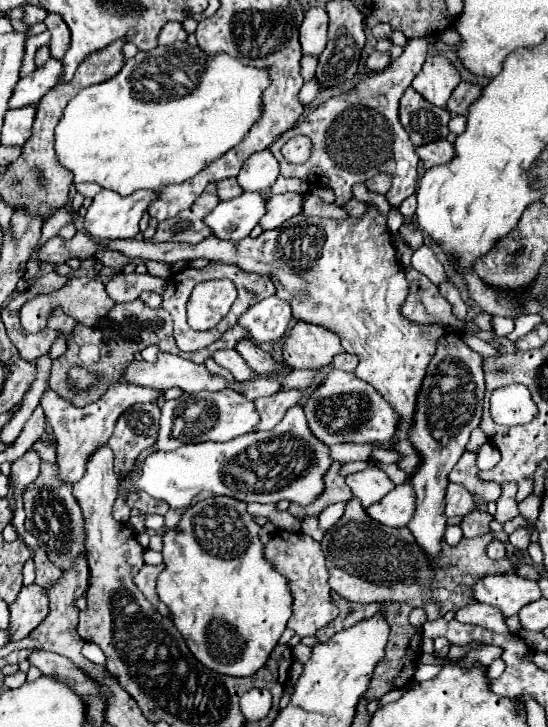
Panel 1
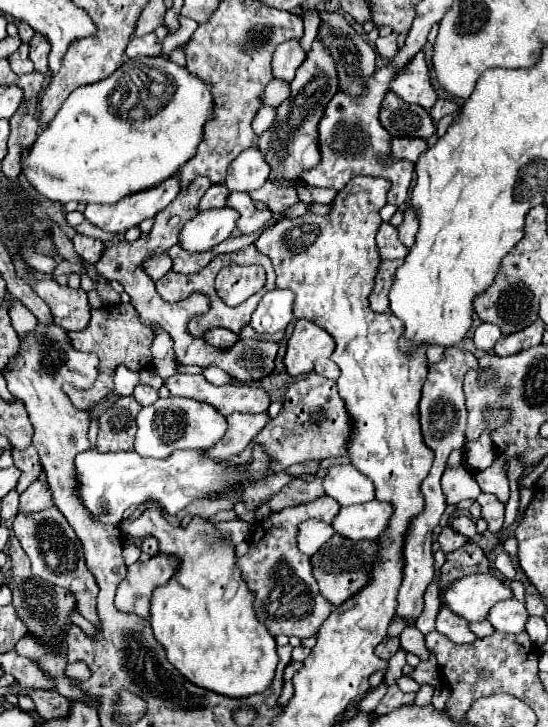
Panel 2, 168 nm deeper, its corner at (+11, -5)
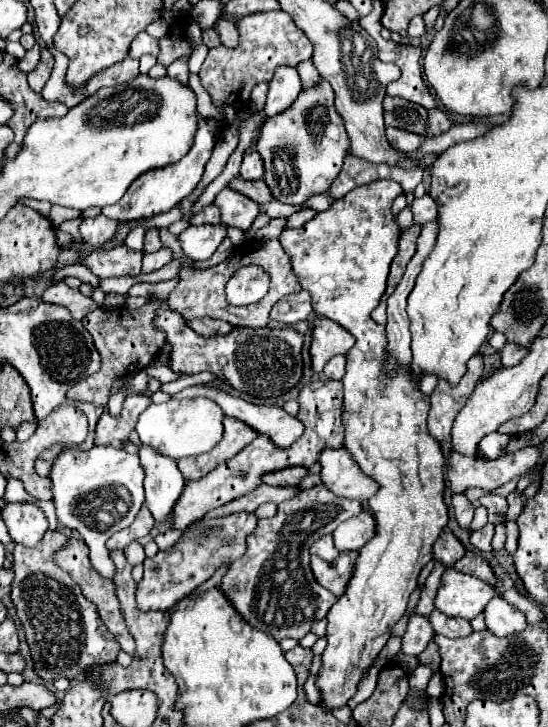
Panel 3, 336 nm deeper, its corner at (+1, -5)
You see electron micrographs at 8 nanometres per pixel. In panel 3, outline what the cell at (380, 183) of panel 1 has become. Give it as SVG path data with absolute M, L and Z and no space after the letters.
M389 179L371 181L371 185L359 185L359 189L353 189L343 199L335 199L329 209L317 213L303 227L285 229L279 237L283 249L291 257L291 265L295 275L299 277L299 283L313 297L313 311L317 315L325 315L337 321L357 339L353 349L347 353L345 375L341 379L345 391L343 445L359 463L363 473L367 473L379 483L377 493L363 503L365 509L369 509L377 521L375 537L367 541L367 545L359 551L347 591L327 613L327 649L323 653L323 665L319 671L317 685L323 693L323 703L329 709L343 707L355 695L357 683L359 679L363 679L365 669L371 667L377 653L391 637L391 627L405 615L409 597L417 589L417 577L421 569L433 559L433 543L447 525L447 505L443 503L445 459L441 455L441 445L435 441L435 437L431 437L427 429L429 397L419 391L417 379L411 377L409 369L405 369L403 373L397 371L395 375L387 375L381 371L387 337L385 327L377 325L371 319L371 311L379 305L379 299L385 291L389 265L399 249L401 229L391 213L391 203L401 193L401 185Z

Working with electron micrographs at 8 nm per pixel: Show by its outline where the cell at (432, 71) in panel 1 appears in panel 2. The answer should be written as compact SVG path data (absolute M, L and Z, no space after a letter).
M417 53L409 67L391 83L391 91L397 93L407 103L421 105L423 109L431 109L437 101L437 91L431 83L429 65L423 53Z

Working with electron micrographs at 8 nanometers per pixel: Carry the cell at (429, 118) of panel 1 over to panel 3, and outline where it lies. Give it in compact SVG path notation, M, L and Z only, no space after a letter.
M385 97L383 101L383 111L385 111L385 125L399 127L411 133L425 133L425 123L427 123L427 109L409 103L401 97Z

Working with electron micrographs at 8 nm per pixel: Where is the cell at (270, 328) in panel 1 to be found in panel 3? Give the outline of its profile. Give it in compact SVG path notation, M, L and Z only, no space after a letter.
M307 291L295 293L285 297L283 301L279 301L273 309L271 309L271 319L293 325L297 321L305 321L311 315L311 295Z

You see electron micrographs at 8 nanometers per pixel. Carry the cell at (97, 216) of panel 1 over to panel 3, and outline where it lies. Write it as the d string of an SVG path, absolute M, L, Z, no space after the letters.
M199 119L199 125L197 125L195 137L193 137L193 145L187 151L187 155L181 161L177 161L175 165L165 165L163 169L151 169L151 173L143 173L143 177L137 177L135 183L131 183L131 189L127 189L127 193L121 197L119 203L103 207L103 215L109 219L127 223L127 221L143 219L143 217L153 217L157 213L165 213L165 211L173 209L175 205L179 205L179 201L183 201L183 197L189 197L191 191L195 189L195 185L201 181L205 163L211 157L211 151L219 139L219 133L221 133L219 121Z

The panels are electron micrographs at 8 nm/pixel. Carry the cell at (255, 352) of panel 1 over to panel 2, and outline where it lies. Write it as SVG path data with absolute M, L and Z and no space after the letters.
M217 327L217 329L211 329L211 331L205 333L205 341L209 345L213 345L215 349L225 351L225 349L231 349L231 345L235 345L239 341L239 335L233 333L233 331L229 331L229 329Z

